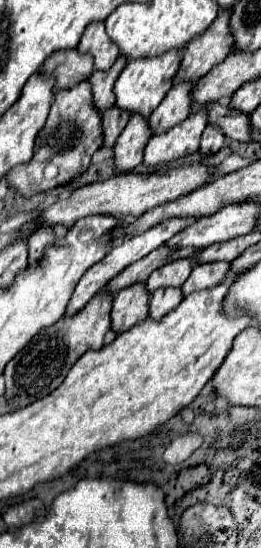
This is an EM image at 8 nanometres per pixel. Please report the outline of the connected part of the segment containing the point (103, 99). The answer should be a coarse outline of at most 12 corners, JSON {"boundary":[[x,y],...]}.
{"boundary":[[115,61],[109,71],[95,71],[89,77],[93,107],[113,107],[113,83],[125,67]]}

